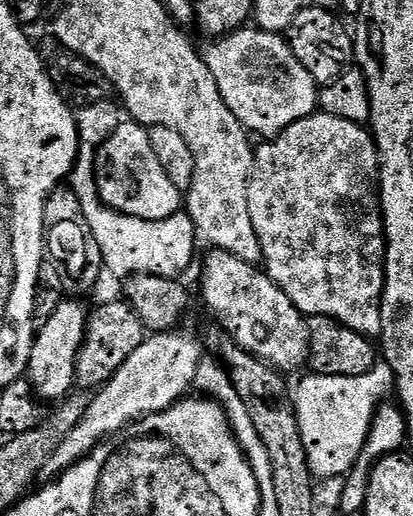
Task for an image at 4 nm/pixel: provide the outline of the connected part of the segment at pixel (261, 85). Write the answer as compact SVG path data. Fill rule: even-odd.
M248 25L216 39L205 51L207 68L221 89L225 105L252 136L274 137L289 125L316 114L320 88L315 78L297 61L286 38Z

